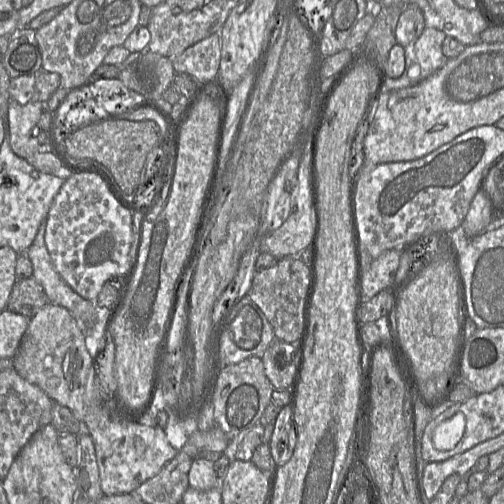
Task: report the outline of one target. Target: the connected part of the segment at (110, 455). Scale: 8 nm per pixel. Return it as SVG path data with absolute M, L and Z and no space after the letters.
M49 303L31 317L12 362L19 376L40 388L55 404L67 407L91 436L99 468L100 486L104 495L131 493L156 476L178 453L178 450L169 444L164 430L160 427L127 423L110 417L110 398L105 397L97 385L94 356L90 352L90 347L88 348L86 336L76 318L66 308Z

